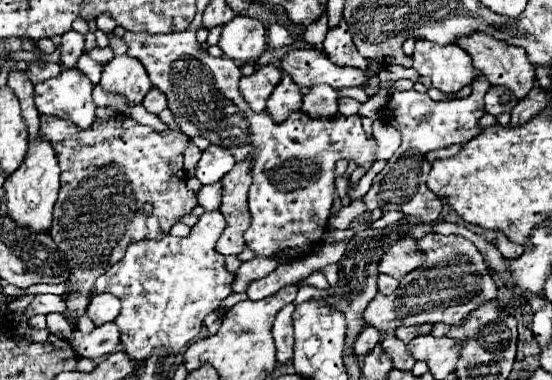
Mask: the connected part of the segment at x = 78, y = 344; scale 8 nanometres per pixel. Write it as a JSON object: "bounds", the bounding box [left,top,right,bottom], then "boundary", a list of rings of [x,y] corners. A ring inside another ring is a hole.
{"bounds":[70,322,120,360],"boundary":[[[114,322],[96,326],[90,334],[82,334],[78,328],[74,328],[72,340],[70,340],[70,346],[74,346],[78,356],[92,358],[92,360],[112,354],[118,344],[120,344],[118,326],[114,326]]]}

